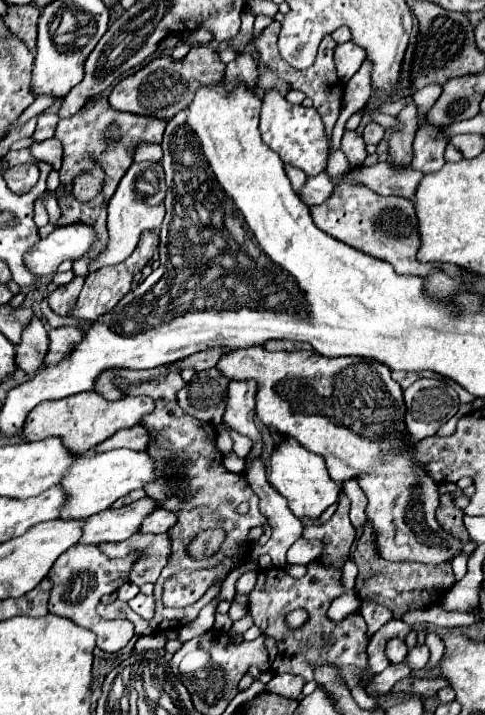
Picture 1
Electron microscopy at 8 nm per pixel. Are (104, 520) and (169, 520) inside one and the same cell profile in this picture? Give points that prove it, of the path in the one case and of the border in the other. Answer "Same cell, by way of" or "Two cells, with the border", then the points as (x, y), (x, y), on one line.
Two cells, with the border (138, 532), (141, 521), (143, 521), (143, 519), (149, 513), (152, 513), (158, 506)

